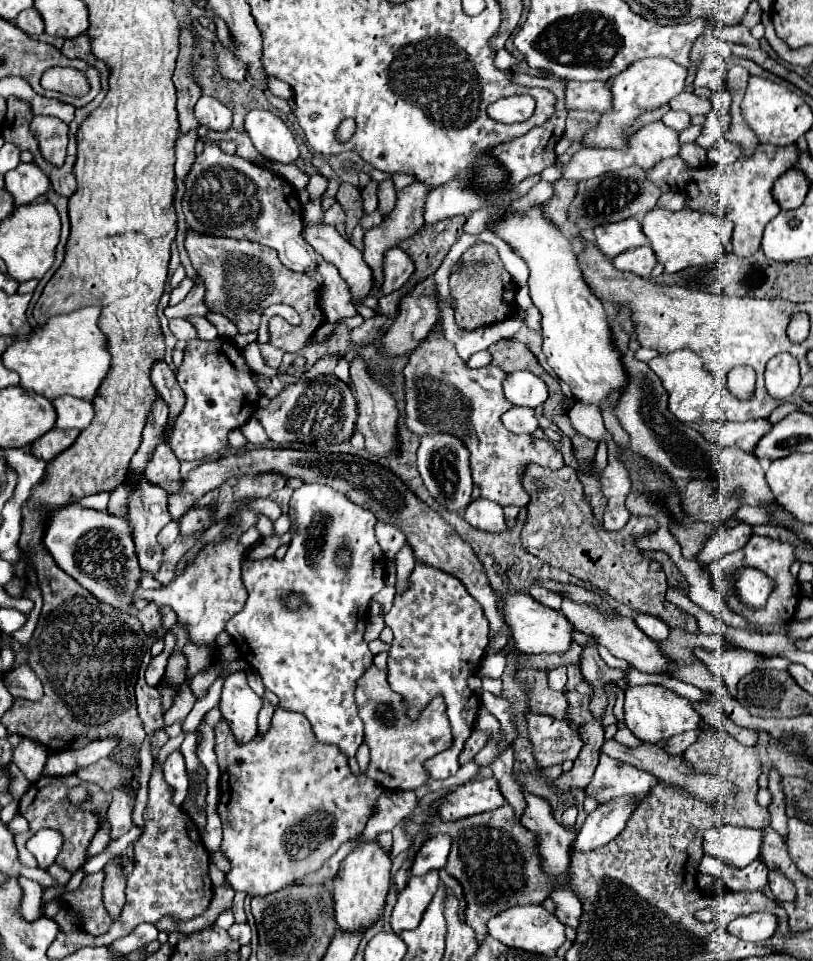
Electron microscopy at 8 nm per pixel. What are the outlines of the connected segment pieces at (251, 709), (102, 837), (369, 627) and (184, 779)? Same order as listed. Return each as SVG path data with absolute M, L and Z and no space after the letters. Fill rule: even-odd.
M232 674L224 680L222 686L222 718L230 722L234 728L234 736L238 742L250 742L258 732L258 712L262 708L260 696L248 686L246 674Z
M105 822L96 832L87 849L87 861L105 849L110 841L110 825Z
M382 616L370 618L370 620L368 620L368 624L366 624L366 634L364 634L366 642L376 640L376 638L380 636L380 632L382 632L382 630L384 630L384 618L382 618Z
M174 750L172 754L168 754L164 766L164 778L166 782L174 788L174 804L182 804L186 794L188 794L188 776L186 776L186 768L184 768L184 756L180 750Z

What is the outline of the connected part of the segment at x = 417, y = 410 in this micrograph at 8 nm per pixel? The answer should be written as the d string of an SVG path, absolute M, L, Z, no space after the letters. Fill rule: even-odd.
M438 306L438 320L428 332L428 336L422 340L422 344L410 354L408 364L404 366L404 396L406 396L406 426L416 436L426 434L452 434L462 440L462 444L470 452L470 470L472 470L472 482L480 488L480 496L494 498L500 506L528 506L528 494L522 486L522 472L526 462L538 462L544 468L562 468L564 460L558 448L552 446L548 440L538 440L534 436L518 436L504 428L500 416L512 408L512 404L506 400L502 382L506 380L506 372L500 370L494 364L488 364L484 368L470 368L456 352L454 344L444 338L442 328L442 310Z

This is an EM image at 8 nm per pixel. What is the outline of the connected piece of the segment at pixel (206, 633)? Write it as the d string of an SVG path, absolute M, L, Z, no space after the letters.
M270 498L242 500L236 506L236 510L228 516L228 526L222 542L206 544L196 554L196 558L186 564L186 568L176 576L176 580L166 588L145 590L139 587L133 594L133 600L146 599L157 604L172 606L178 614L178 622L182 622L190 630L190 640L198 644L208 644L210 650L214 652L216 636L224 630L226 622L242 608L242 602L246 602L246 588L242 586L242 578L240 578L240 568L246 548L240 544L240 536L258 522L260 514L276 520L282 514L282 510Z

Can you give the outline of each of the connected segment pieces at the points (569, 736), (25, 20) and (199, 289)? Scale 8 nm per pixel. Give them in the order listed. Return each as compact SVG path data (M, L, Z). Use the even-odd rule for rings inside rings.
M528 714L528 734L534 742L534 756L542 768L576 760L584 742L578 726L552 716Z
M28 8L22 14L18 14L16 26L20 30L24 30L28 36L38 36L44 32L44 22L42 22L42 16L38 14L36 8Z
M196 282L182 302L178 302L176 306L168 306L164 310L164 316L168 320L178 318L178 316L188 318L188 316L204 316L204 314L208 314L208 310L204 304L204 284L202 282Z

